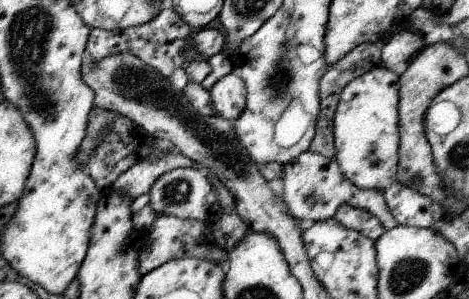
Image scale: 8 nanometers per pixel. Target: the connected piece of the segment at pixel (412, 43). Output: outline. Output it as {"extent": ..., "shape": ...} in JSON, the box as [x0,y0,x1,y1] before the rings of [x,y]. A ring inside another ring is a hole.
{"extent":[380,27,424,77],"shape":[[[410,27],[396,31],[394,37],[390,37],[386,43],[380,45],[382,67],[392,71],[396,77],[400,77],[414,59],[414,55],[422,51],[422,45],[424,45],[422,37],[410,31]]]}

